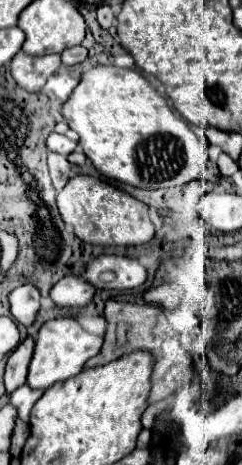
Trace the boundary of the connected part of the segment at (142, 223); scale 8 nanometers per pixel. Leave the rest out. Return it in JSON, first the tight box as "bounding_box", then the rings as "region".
{"bounding_box":[57,175,155,245],"region":[[[87,175],[73,177],[63,187],[63,191],[57,195],[57,207],[59,207],[59,213],[61,213],[63,221],[73,227],[75,235],[83,243],[91,243],[91,245],[143,245],[143,243],[151,241],[151,237],[155,233],[145,203],[137,201],[135,197],[127,195],[125,191],[121,191],[121,189],[117,189],[117,187],[97,179],[97,177],[87,177]]]}

